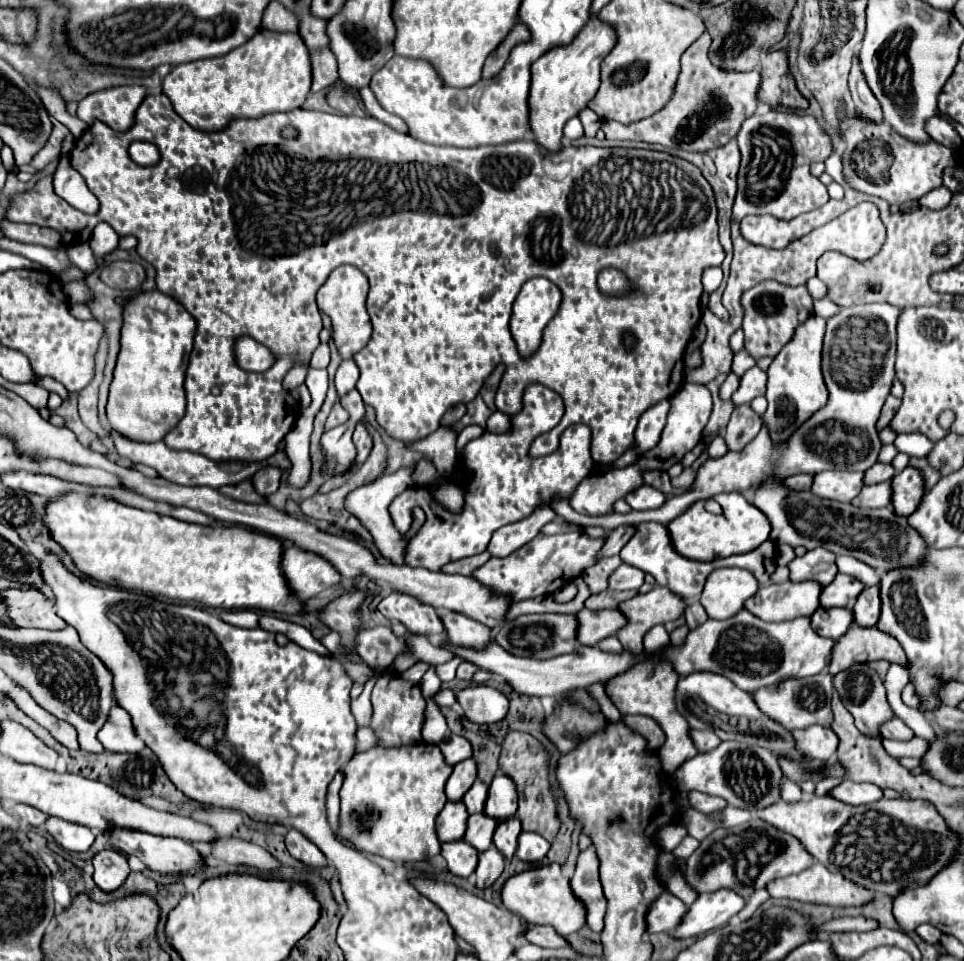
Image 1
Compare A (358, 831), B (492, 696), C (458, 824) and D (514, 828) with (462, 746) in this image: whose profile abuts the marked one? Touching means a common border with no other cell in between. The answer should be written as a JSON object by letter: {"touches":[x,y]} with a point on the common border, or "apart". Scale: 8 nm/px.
{"A":{"touches":[443,756]},"B":"apart","C":"apart","D":"apart"}

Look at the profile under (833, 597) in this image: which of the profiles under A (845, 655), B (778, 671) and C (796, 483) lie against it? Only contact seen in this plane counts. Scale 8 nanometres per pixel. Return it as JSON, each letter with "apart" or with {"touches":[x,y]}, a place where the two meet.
{"A":"apart","B":"apart","C":"apart"}

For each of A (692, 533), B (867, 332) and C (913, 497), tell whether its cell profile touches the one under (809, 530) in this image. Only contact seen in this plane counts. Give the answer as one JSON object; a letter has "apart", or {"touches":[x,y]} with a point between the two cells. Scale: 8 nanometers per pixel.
{"A":{"touches":[764,513]},"B":{"touches":[765,483]},"C":{"touches":[897,514]}}

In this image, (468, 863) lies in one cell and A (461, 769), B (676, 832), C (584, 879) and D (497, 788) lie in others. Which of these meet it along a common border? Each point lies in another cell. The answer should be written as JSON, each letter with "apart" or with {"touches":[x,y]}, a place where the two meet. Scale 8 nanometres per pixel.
{"A":"apart","B":"apart","C":"apart","D":"apart"}

